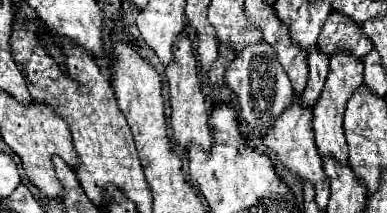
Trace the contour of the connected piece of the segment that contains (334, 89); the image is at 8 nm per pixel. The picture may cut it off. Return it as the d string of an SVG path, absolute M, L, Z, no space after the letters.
M338 51L330 57L330 69L328 69L328 77L326 77L326 85L320 93L320 99L314 105L314 135L316 135L316 145L320 155L332 155L336 157L340 163L348 163L348 143L344 137L344 127L342 127L342 119L344 119L344 109L346 109L346 101L348 97L362 85L362 59L354 57L348 51Z

